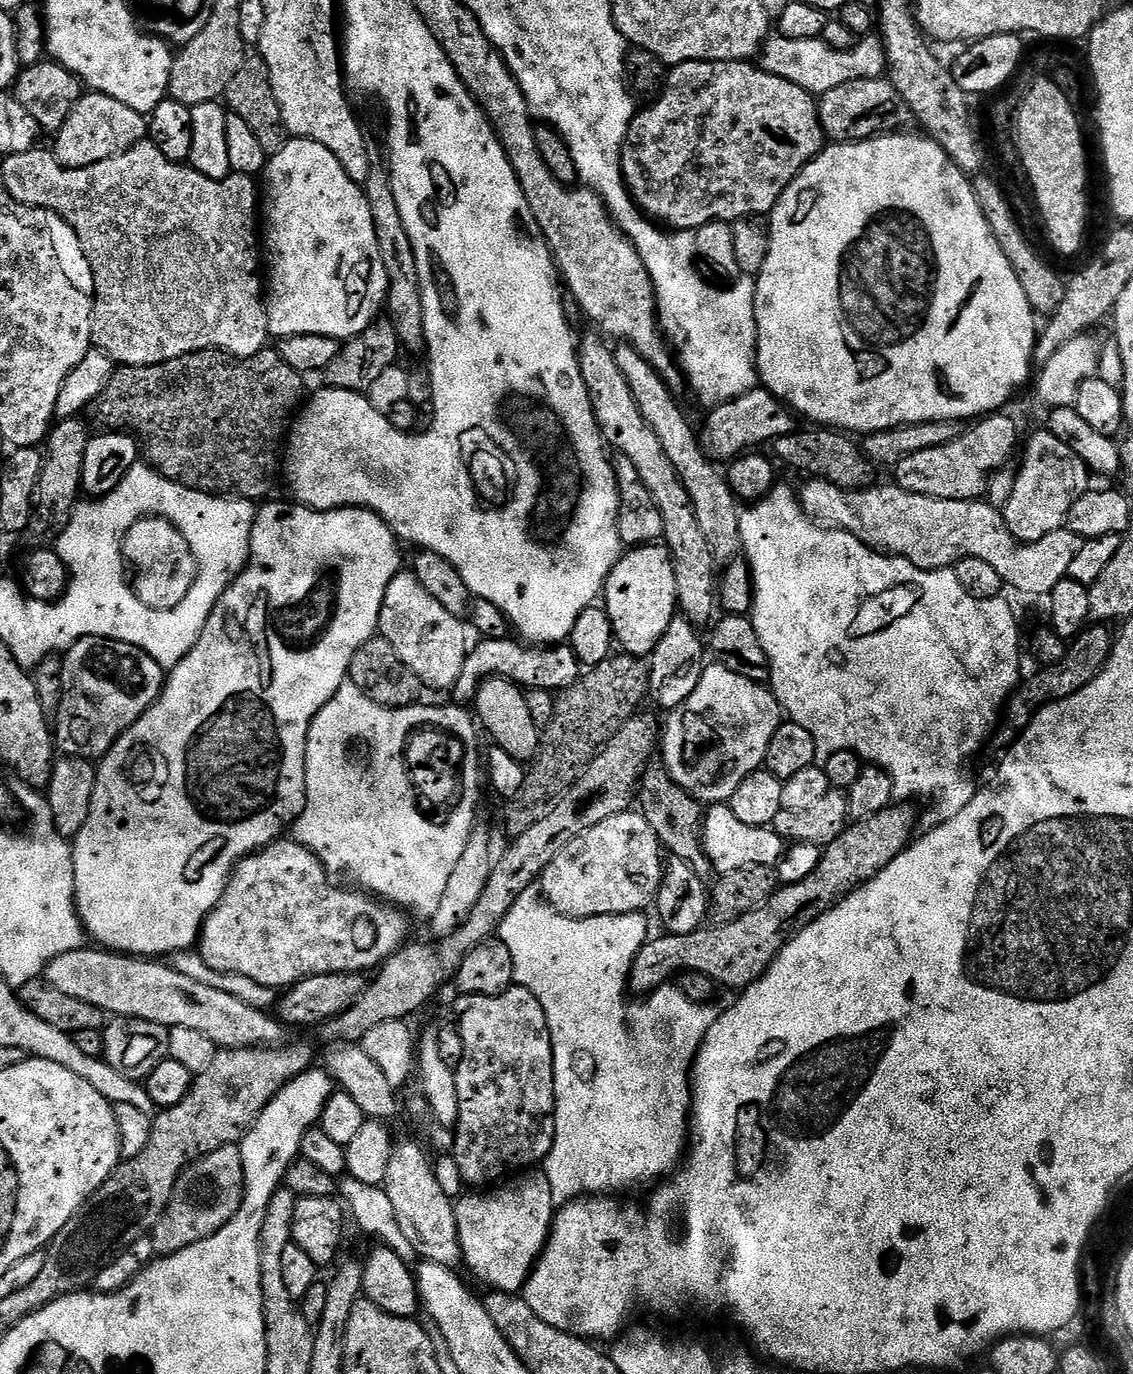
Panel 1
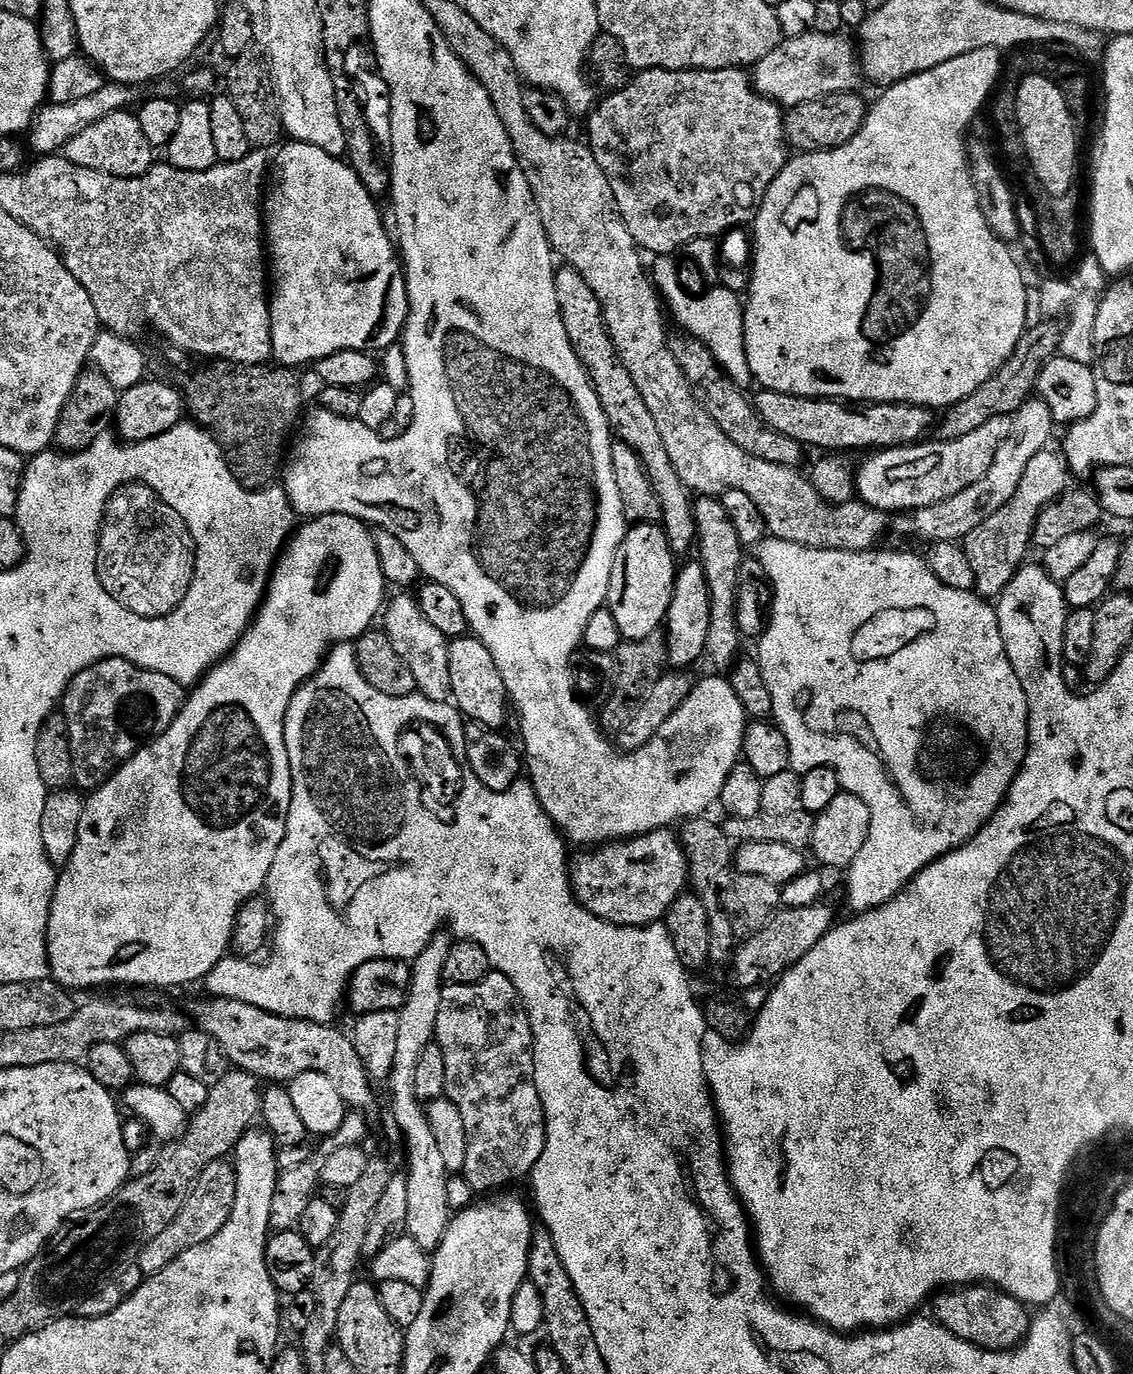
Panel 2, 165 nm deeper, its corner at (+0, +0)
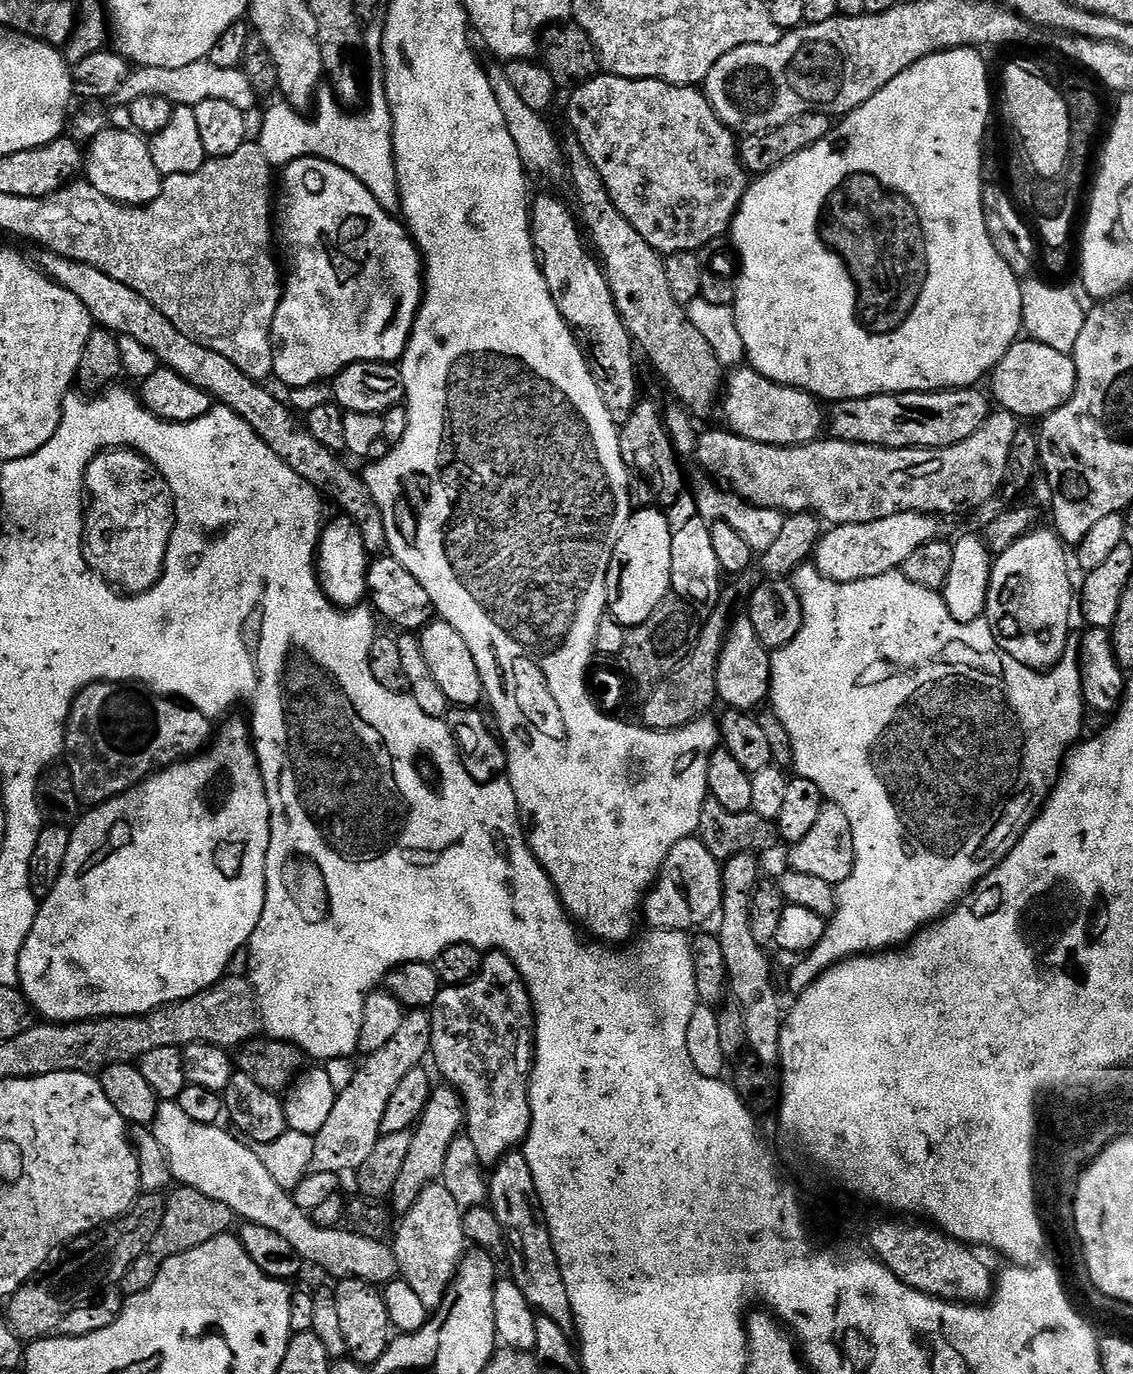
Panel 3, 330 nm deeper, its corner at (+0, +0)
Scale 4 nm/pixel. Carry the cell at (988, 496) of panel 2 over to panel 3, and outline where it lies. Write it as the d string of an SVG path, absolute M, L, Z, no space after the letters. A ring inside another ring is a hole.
M903 512L902 514L890 514L890 518L878 518L878 522L866 522L865 524L838 524L829 527L816 544L814 563L816 569L828 580L839 584L846 582L858 582L866 578L881 576L887 572L903 569L906 558L918 550L918 546L926 546L926 542L934 542L945 535L941 517L926 512Z

